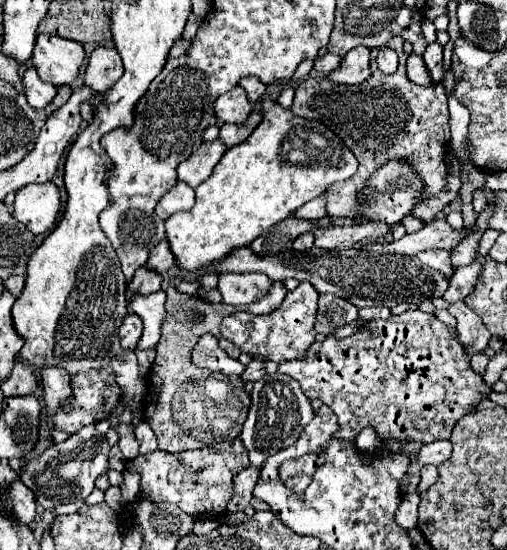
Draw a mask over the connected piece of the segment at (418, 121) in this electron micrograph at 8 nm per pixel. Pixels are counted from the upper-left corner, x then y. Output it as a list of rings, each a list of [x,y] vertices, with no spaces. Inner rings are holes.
[[[395,36],[387,42],[399,56],[399,70],[391,76],[377,68],[377,48],[371,50],[371,76],[365,84],[335,84],[327,76],[307,78],[299,82],[291,112],[303,118],[311,118],[329,126],[345,142],[345,146],[359,160],[359,168],[353,178],[333,184],[327,192],[327,214],[329,216],[357,216],[365,206],[365,186],[371,174],[387,164],[389,160],[405,160],[423,180],[421,198],[427,200],[447,188],[447,152],[451,144],[447,96],[441,84],[417,86],[407,78],[403,40]]]

